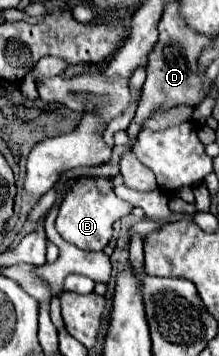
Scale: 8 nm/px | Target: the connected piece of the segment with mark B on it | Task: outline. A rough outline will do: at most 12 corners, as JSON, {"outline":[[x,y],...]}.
{"outline":[[81,177],[67,191],[57,233],[101,251],[131,205],[111,179]]}

